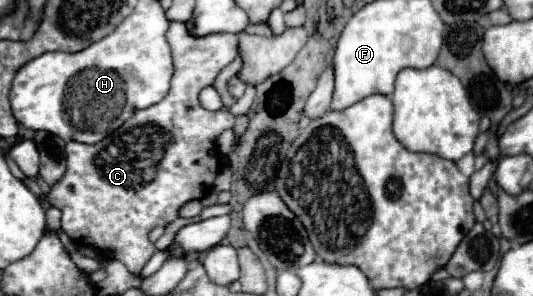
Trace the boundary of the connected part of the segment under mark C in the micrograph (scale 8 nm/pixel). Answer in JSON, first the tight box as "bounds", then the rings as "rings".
{"bounds":[46,23,238,273],"rings":[[[170,23],[168,43],[174,57],[174,77],[170,93],[156,105],[136,111],[122,127],[100,143],[86,145],[78,141],[66,143],[66,173],[46,195],[48,203],[60,207],[62,211],[62,231],[80,245],[96,247],[106,257],[122,261],[130,273],[140,273],[156,248],[147,238],[156,225],[168,225],[178,217],[178,209],[192,201],[202,199],[212,187],[220,161],[214,149],[208,149],[216,143],[216,137],[234,125],[232,113],[212,113],[200,107],[198,93],[212,85],[216,75],[230,65],[238,55],[238,37],[232,33],[218,33],[206,37],[194,37],[188,33],[186,23]]]}

